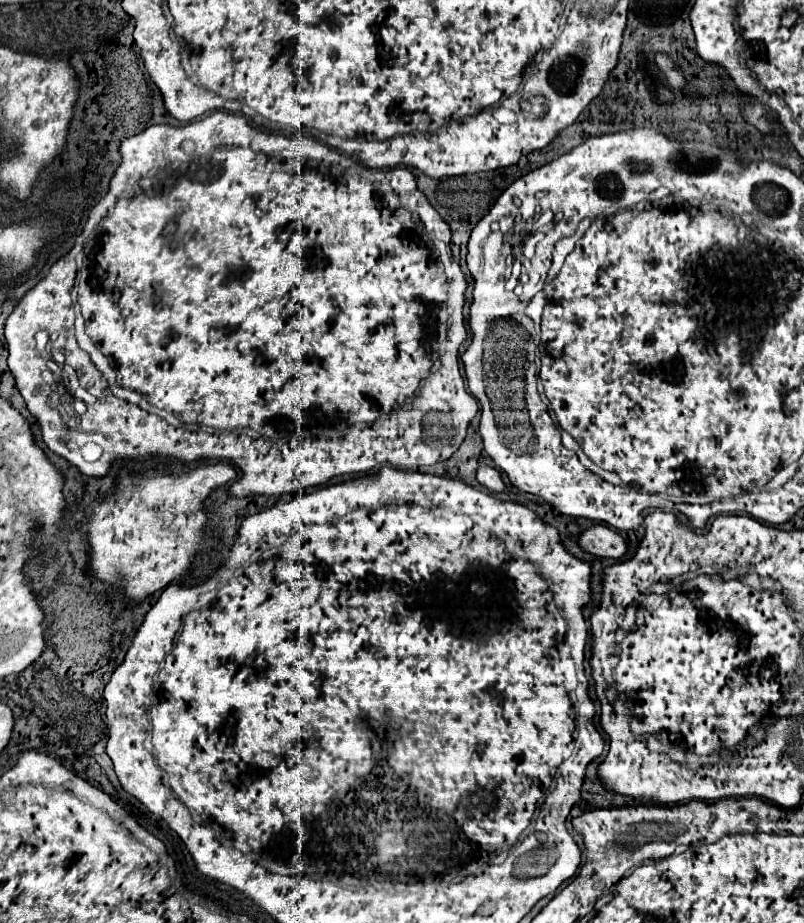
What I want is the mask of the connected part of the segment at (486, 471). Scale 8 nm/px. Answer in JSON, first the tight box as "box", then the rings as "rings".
{"box":[476,465,504,493],"rings":[[[480,465],[478,473],[476,473],[476,479],[478,479],[480,485],[484,485],[492,493],[504,491],[504,483],[502,483],[500,473],[494,467],[490,467],[490,465]]]}

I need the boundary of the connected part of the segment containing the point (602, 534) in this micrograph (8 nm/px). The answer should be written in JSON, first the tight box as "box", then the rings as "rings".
{"box":[580,525,628,559],"rings":[[[594,525],[580,535],[580,547],[596,557],[620,559],[628,551],[628,543],[620,533],[606,525]]]}

